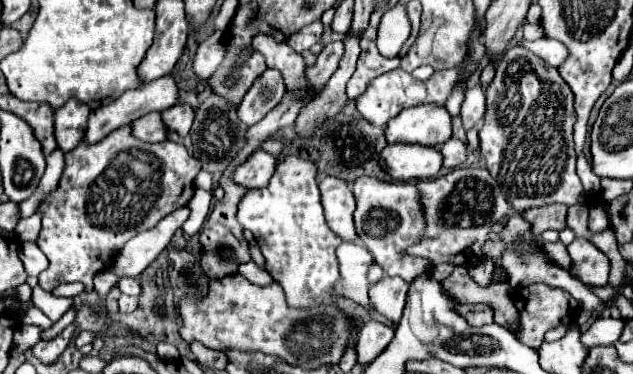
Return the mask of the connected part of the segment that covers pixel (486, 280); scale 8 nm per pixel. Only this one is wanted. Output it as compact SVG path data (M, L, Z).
M488 259L473 265L471 268L469 268L468 273L480 286L488 286L494 282L492 276L493 272L494 262Z

